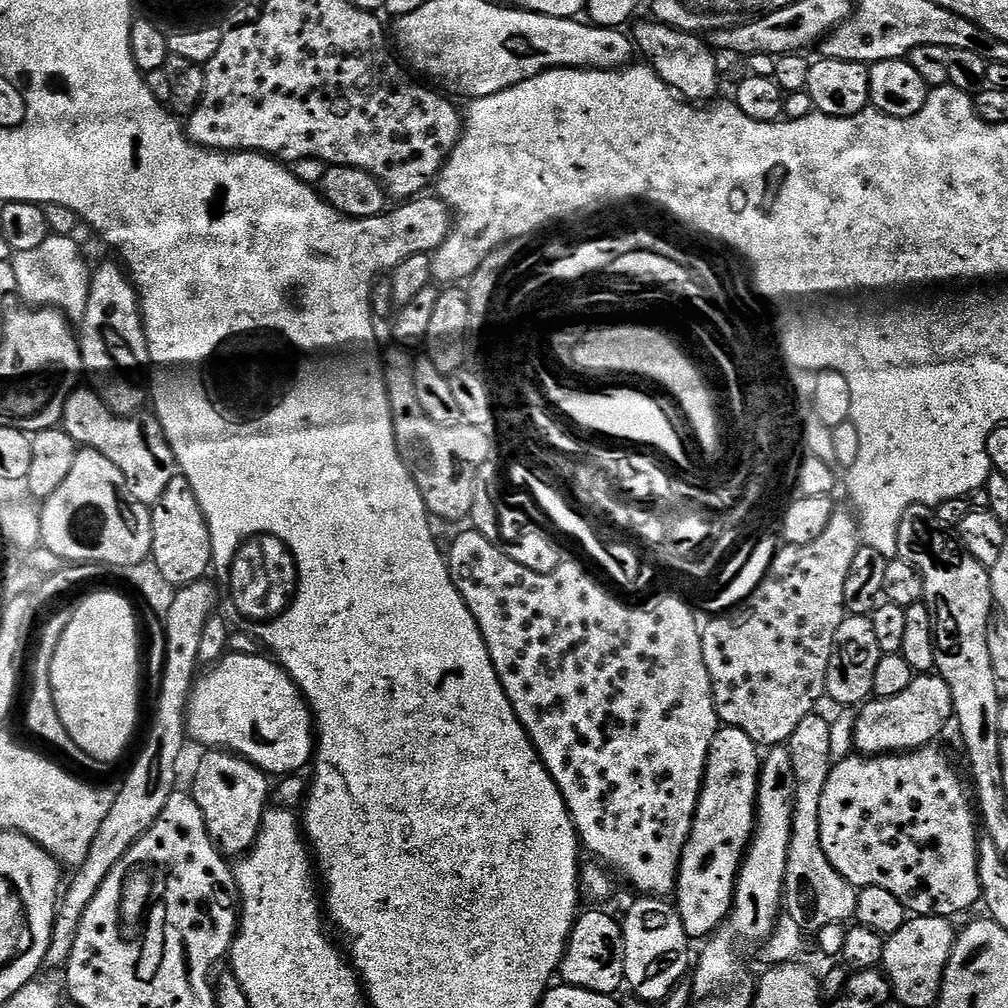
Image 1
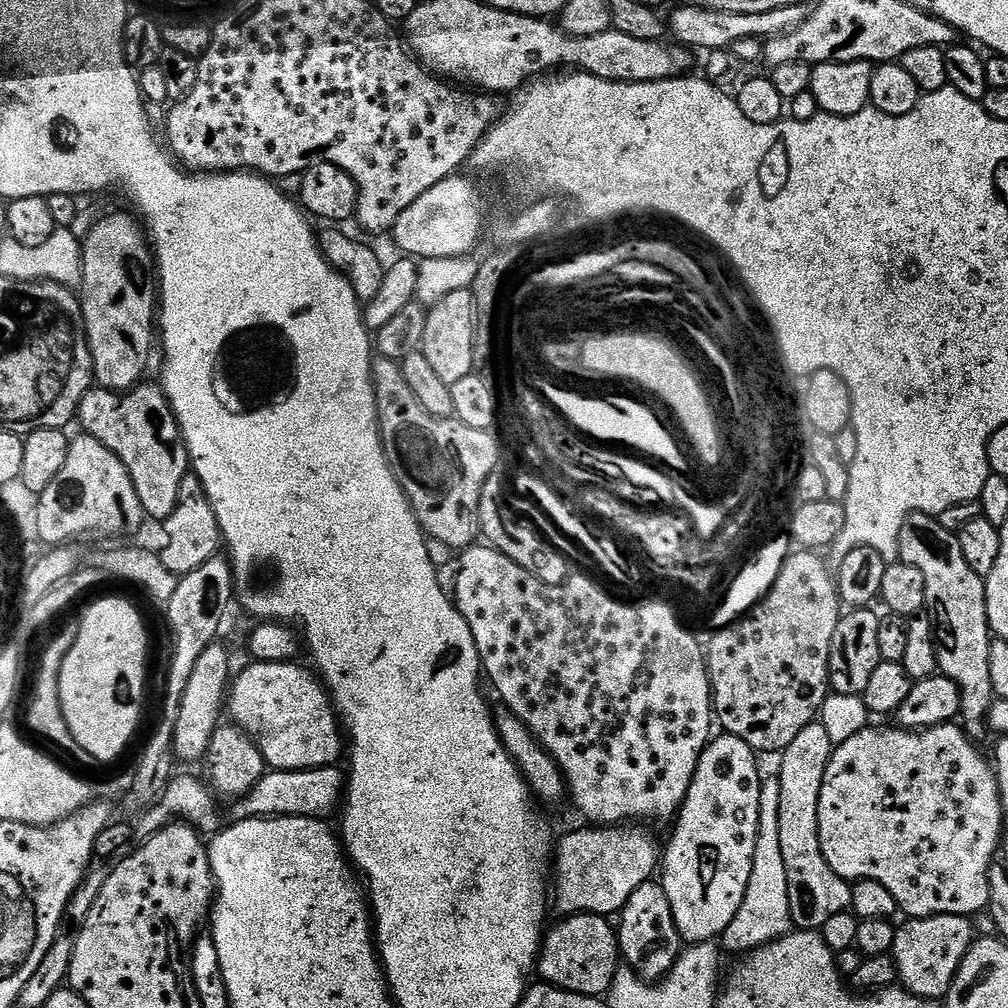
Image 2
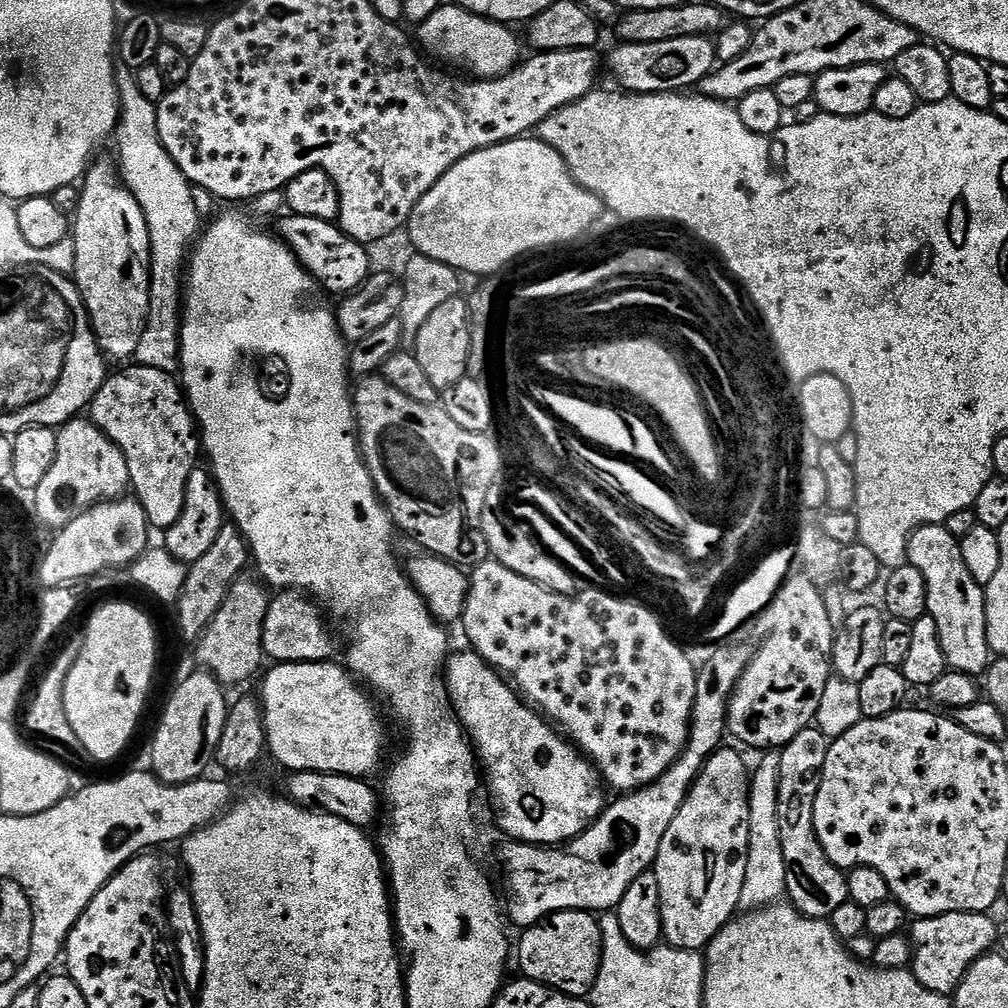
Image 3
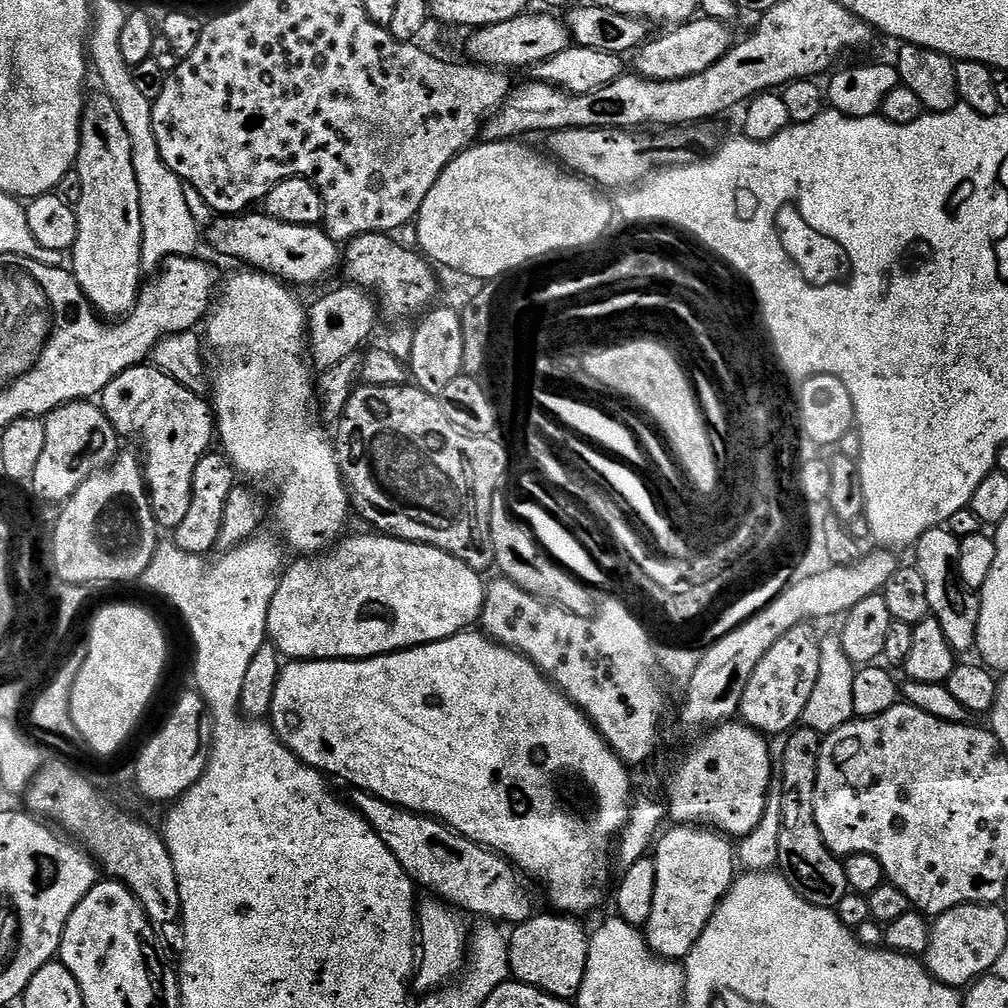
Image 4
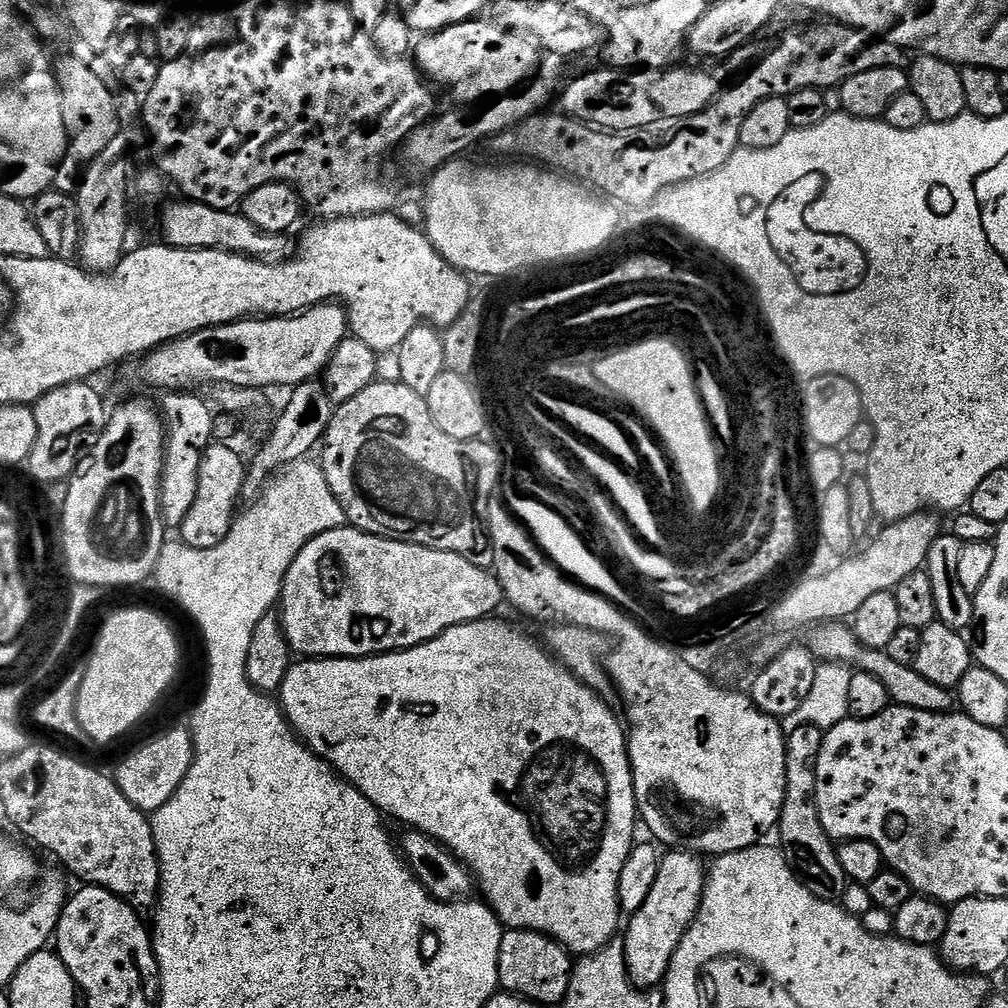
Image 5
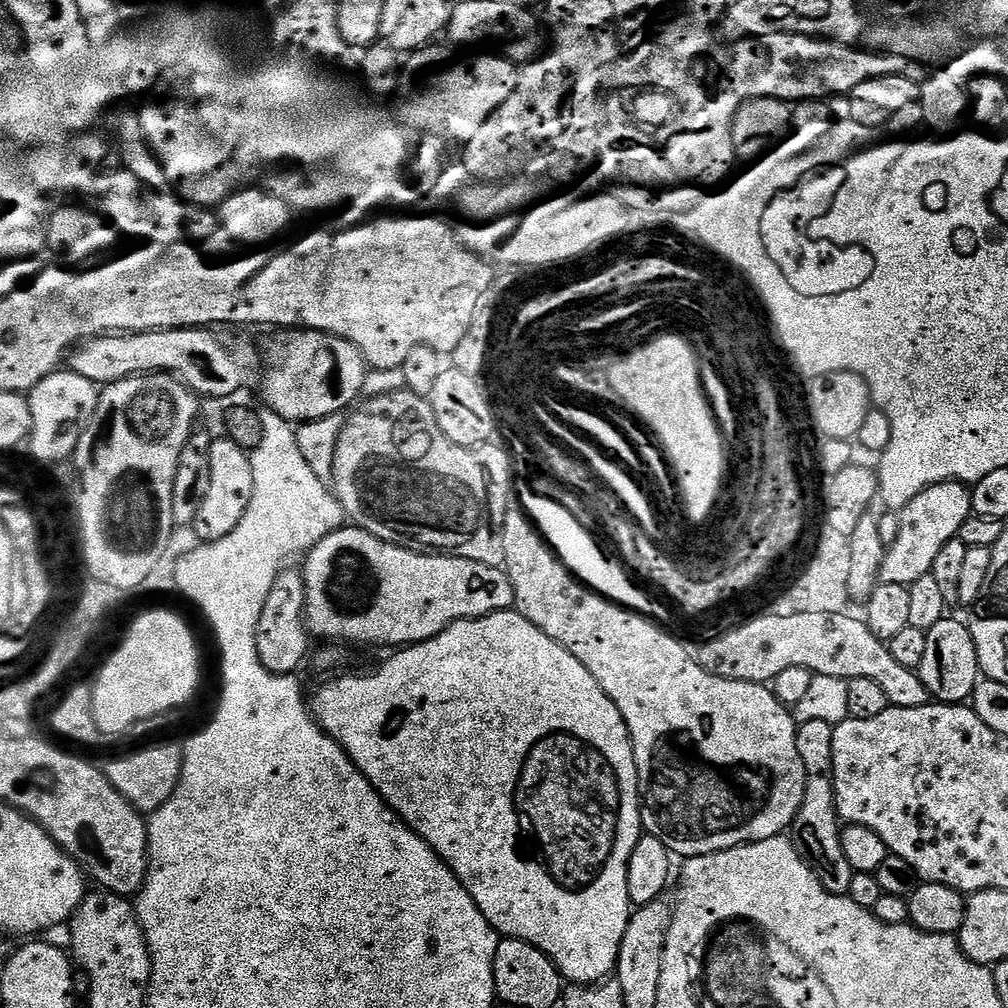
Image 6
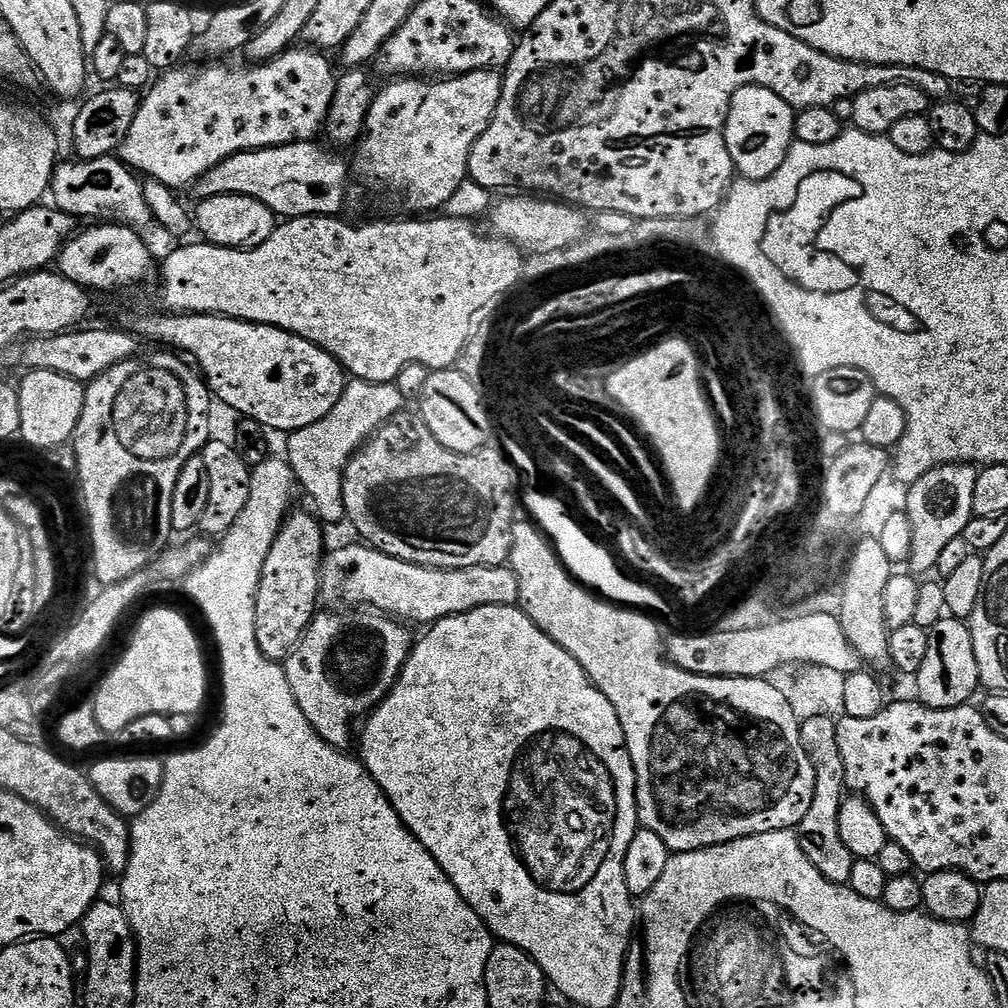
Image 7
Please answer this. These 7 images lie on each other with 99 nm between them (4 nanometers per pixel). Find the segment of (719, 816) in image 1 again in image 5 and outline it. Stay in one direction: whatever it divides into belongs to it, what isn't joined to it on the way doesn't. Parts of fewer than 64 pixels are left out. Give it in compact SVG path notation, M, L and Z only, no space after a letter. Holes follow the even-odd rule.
M672 850L661 859L660 873L654 878L654 886L650 889L650 895L638 911L631 913L628 924L628 933L622 937L624 953L626 954L626 966L628 976L632 979L632 985L641 990L656 990L664 983L668 974L668 967L674 958L674 950L678 950L678 942L690 930L694 918L700 913L700 903L704 897L704 886L706 883L706 864L695 852L683 850Z

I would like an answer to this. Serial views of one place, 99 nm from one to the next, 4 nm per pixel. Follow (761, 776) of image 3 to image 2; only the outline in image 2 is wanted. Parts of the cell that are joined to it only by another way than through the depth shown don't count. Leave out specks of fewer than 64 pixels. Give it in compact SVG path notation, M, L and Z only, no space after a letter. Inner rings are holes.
M768 777L761 783L759 794L759 826L754 846L754 866L746 898L739 907L735 918L720 937L721 949L725 952L751 952L770 941L779 940L793 929L790 914L789 882L783 861L782 846L779 845L778 807L781 801L779 777ZM728 951L728 952L727 952Z

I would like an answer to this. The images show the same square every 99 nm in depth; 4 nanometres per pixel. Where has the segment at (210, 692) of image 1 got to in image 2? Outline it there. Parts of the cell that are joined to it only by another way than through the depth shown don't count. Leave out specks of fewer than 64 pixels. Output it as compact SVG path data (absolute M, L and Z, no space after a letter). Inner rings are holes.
M296 662L250 664L240 677L237 675L231 681L226 708L229 713L232 711L232 716L236 719L233 720L235 727L240 728L258 746L258 750L264 755L265 765L272 770L302 770L335 765L336 759L339 756L341 759L342 756L342 725L323 683L311 671L308 673L306 669L299 668Z

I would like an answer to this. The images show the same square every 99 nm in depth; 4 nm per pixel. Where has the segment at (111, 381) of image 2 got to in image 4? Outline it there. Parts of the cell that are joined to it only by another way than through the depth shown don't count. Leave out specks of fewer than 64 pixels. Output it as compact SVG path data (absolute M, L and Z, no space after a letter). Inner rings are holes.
M103 94L89 99L80 119L80 149L76 155L74 175L80 185L80 197L74 202L78 218L78 238L70 253L70 271L84 296L104 318L123 318L136 306L142 287L140 254L142 214L139 210L138 182L131 161L130 139L110 98Z

